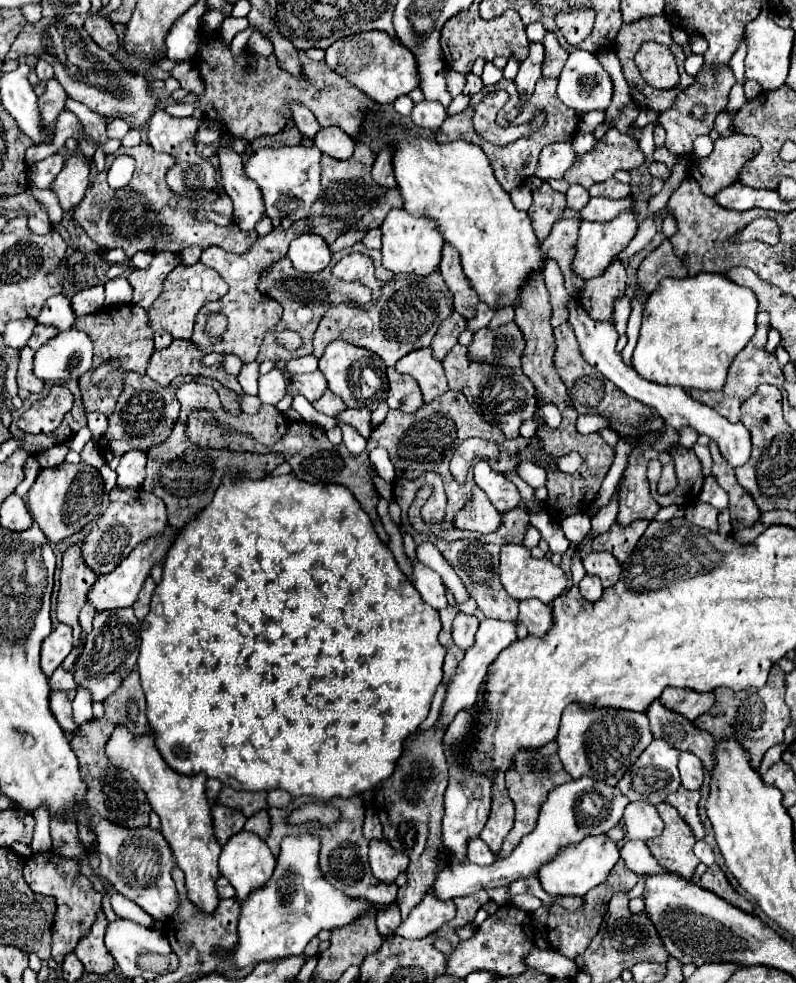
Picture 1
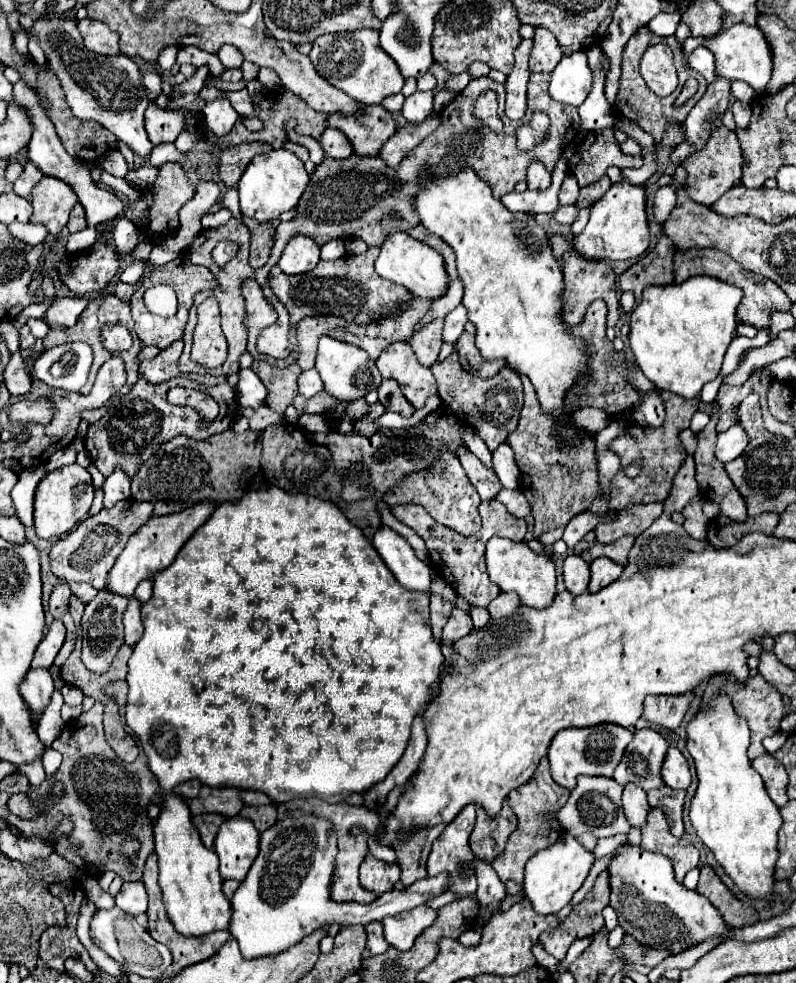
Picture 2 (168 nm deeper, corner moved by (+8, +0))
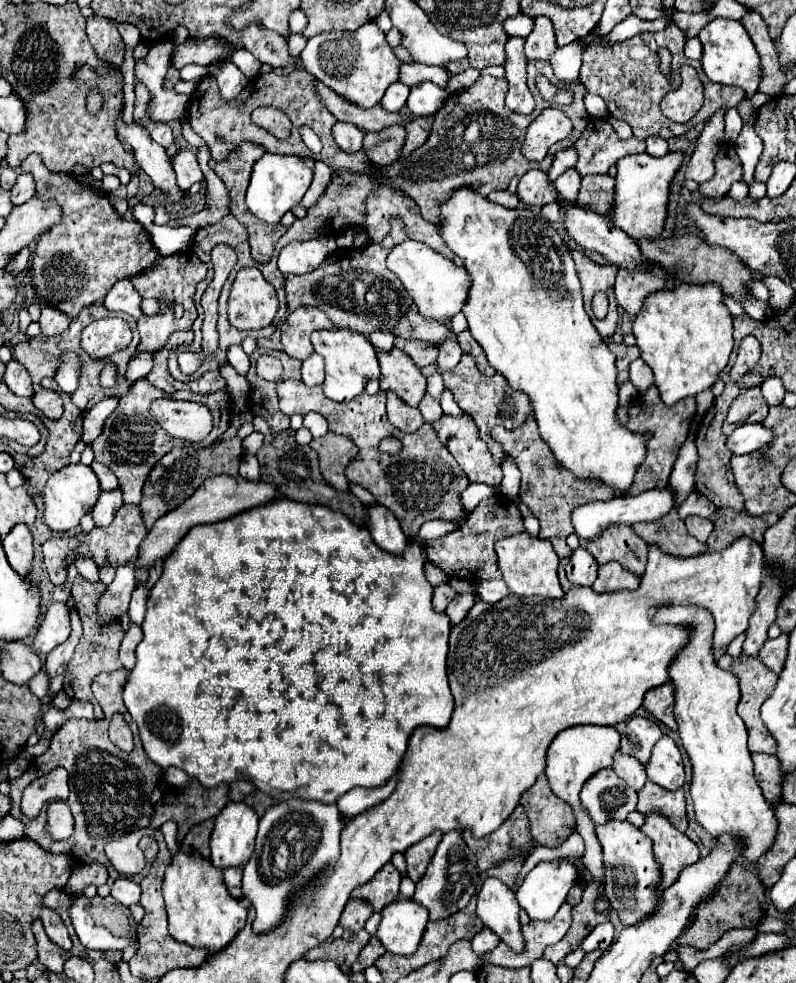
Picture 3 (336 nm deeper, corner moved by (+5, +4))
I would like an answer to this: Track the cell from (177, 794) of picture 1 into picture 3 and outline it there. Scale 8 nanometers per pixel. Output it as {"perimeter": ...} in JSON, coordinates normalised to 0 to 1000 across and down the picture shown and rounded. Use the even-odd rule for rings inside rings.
{"perimeter":[[[225,867],[217,871],[205,895],[205,914],[212,932],[212,950],[240,964],[258,964],[263,970],[280,966],[310,938],[310,922],[285,909],[278,883],[242,869]]]}

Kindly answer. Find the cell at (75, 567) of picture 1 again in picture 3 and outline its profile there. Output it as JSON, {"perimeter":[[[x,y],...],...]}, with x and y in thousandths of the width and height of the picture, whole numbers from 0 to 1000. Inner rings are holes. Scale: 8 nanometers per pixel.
{"perimeter":[[[89,623],[89,647],[84,653],[79,653],[77,657],[72,657],[64,665],[59,665],[59,671],[57,671],[57,684],[62,686],[62,706],[69,708],[77,698],[79,698],[79,688],[82,688],[82,682],[84,682],[84,675],[94,663],[94,657],[102,649],[102,631],[94,623]]]}

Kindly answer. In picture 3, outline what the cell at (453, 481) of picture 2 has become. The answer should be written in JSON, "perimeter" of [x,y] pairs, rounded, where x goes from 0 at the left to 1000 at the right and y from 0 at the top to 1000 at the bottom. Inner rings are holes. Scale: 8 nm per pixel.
{"perimeter":[[[356,387],[348,391],[348,405],[356,421],[383,423],[388,419],[398,419],[411,425],[416,439],[436,444],[446,450],[451,460],[433,476],[438,490],[454,492],[471,505],[476,513],[491,517],[491,521],[501,527],[504,539],[514,549],[521,549],[526,535],[536,529],[579,527],[577,509],[579,501],[589,494],[589,488],[582,482],[579,474],[572,470],[567,460],[552,450],[546,437],[541,437],[541,431],[534,429],[521,442],[506,442],[504,437],[496,437],[484,421],[484,399],[474,399],[471,403],[456,399],[441,409],[426,411],[408,405],[403,393],[388,395],[378,387]],[[486,444],[499,446],[506,452],[506,456],[499,462],[479,462],[474,458],[476,450]]]}

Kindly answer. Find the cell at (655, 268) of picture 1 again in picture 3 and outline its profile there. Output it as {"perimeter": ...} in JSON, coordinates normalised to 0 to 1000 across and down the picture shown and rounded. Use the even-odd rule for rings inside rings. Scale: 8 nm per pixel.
{"perimeter":[[[820,271],[818,275],[810,277],[788,277],[788,275],[778,275],[775,277],[775,285],[773,285],[773,301],[775,301],[775,309],[790,319],[790,321],[800,321],[805,315],[808,305],[835,293],[835,277],[828,271]]]}

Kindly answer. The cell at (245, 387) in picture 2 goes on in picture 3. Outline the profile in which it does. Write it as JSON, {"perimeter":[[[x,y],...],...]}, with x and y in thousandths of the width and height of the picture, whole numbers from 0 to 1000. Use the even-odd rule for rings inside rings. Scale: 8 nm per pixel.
{"perimeter":[[[288,352],[288,354],[285,354],[285,366],[288,366],[288,370],[290,370],[303,383],[310,380],[310,376],[313,376],[313,362],[305,358],[303,352]]]}

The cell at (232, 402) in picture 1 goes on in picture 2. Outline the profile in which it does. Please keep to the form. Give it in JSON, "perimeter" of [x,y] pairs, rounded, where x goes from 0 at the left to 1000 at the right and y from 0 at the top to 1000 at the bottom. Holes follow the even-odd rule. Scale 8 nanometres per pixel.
{"perimeter":[[[224,383],[211,387],[211,389],[204,389],[204,391],[188,391],[183,389],[181,385],[176,385],[158,403],[146,403],[143,407],[136,409],[136,417],[133,421],[121,429],[121,431],[113,431],[111,435],[111,444],[106,448],[108,452],[108,458],[116,466],[116,472],[131,482],[131,484],[138,484],[141,478],[146,474],[156,476],[158,482],[171,482],[171,478],[191,464],[196,462],[196,458],[201,458],[201,454],[206,450],[211,450],[214,446],[224,444],[224,442],[236,442],[239,446],[246,446],[246,448],[256,448],[266,442],[274,442],[274,439],[281,439],[291,433],[289,425],[294,427],[296,419],[299,419],[299,409],[296,409],[296,397],[281,389],[281,391],[274,391],[274,393],[256,393],[256,399],[264,401],[274,413],[279,415],[279,421],[261,429],[259,433],[254,423],[239,415],[239,413],[219,413],[209,407],[209,399],[214,393],[241,393],[241,395],[251,395],[249,389],[244,387],[236,387],[234,383]]]}

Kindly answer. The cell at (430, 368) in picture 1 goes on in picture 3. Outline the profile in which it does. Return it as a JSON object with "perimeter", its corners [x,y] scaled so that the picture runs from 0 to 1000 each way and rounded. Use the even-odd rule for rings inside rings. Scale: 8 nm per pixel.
{"perimeter":[[[496,356],[491,360],[476,360],[474,366],[479,370],[479,397],[496,399],[509,411],[524,413],[534,401],[536,387],[526,378],[526,374],[506,360],[504,356]]]}

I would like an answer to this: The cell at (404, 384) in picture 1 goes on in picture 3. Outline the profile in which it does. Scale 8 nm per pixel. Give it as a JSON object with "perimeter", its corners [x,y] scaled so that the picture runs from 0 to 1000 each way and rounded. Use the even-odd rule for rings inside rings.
{"perimeter":[[[486,399],[486,425],[496,435],[511,442],[521,439],[534,429],[524,415],[511,413],[504,405],[499,405],[499,401],[491,401],[491,399]]]}

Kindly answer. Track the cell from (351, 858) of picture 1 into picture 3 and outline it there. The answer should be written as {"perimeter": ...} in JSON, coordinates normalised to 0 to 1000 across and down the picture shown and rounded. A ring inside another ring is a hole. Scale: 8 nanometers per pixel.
{"perimeter":[[[438,916],[438,920],[433,922],[431,930],[428,930],[428,936],[426,936],[426,942],[431,942],[433,946],[438,948],[451,948],[461,934],[469,930],[466,922],[461,922],[461,918],[451,918],[451,916]]]}

